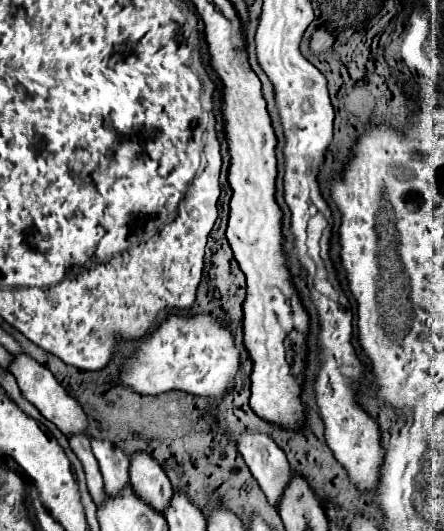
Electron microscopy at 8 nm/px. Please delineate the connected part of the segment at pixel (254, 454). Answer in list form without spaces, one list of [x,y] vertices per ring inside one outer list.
[[[245,432],[235,438],[241,456],[245,458],[253,478],[259,482],[261,490],[267,494],[267,500],[277,506],[291,478],[291,468],[283,450],[275,444],[273,438],[259,432]]]

